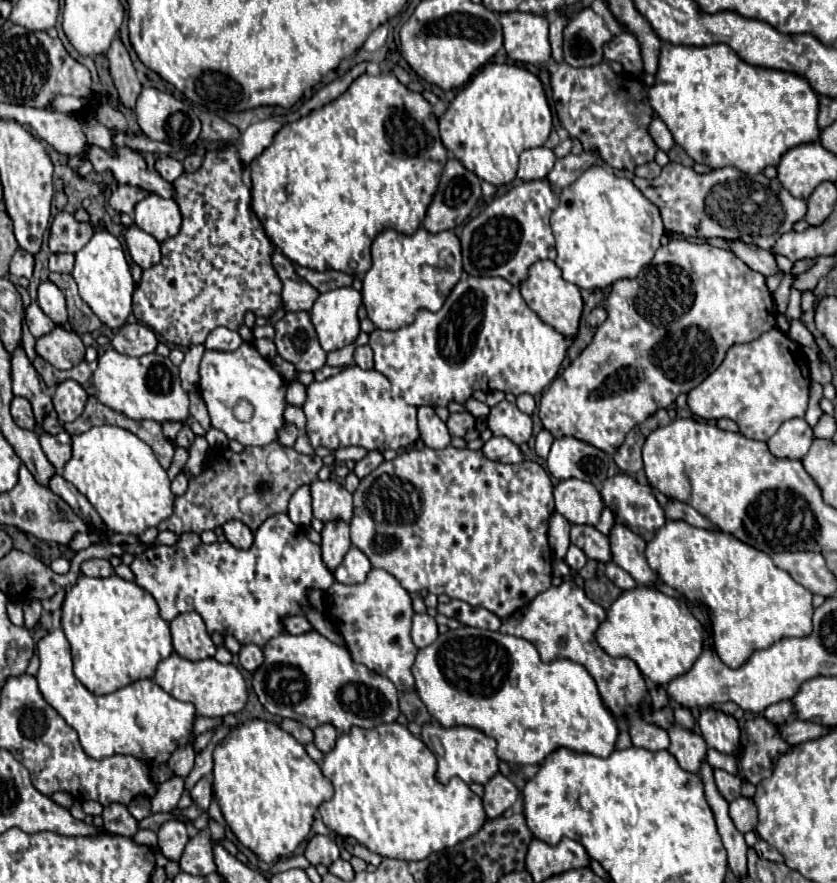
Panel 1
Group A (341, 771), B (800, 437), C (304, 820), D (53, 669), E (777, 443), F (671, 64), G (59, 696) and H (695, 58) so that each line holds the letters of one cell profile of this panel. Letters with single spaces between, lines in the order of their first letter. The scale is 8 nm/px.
A
B E
C
D G
F H

